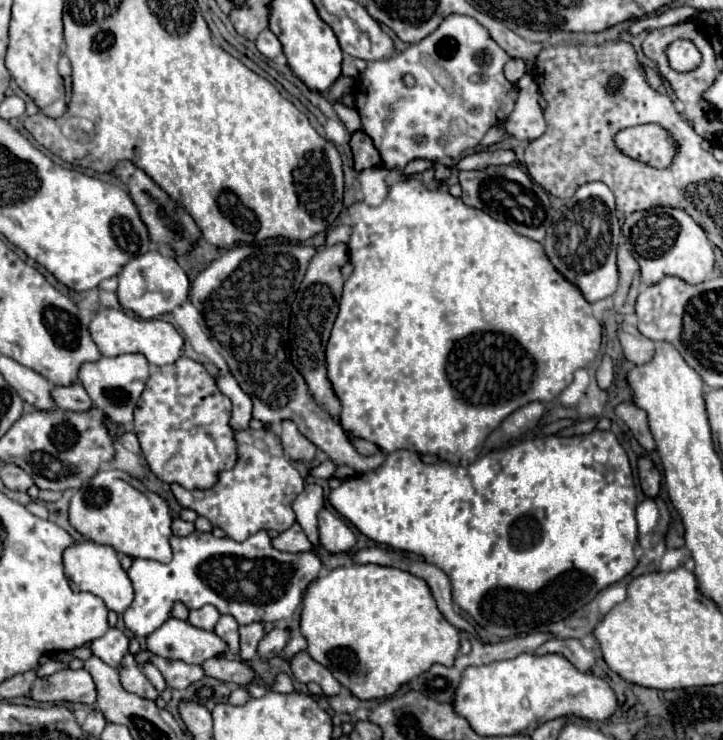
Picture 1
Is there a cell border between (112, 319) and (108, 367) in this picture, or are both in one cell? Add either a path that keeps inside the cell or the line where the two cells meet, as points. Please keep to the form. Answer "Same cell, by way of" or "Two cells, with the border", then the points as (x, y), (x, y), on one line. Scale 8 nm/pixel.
Two cells, with the border (101, 357), (114, 357), (119, 356), (120, 354), (140, 353), (146, 357), (146, 360), (148, 360), (150, 366)

